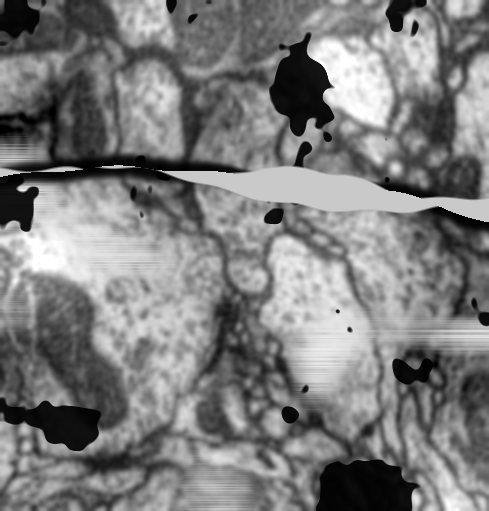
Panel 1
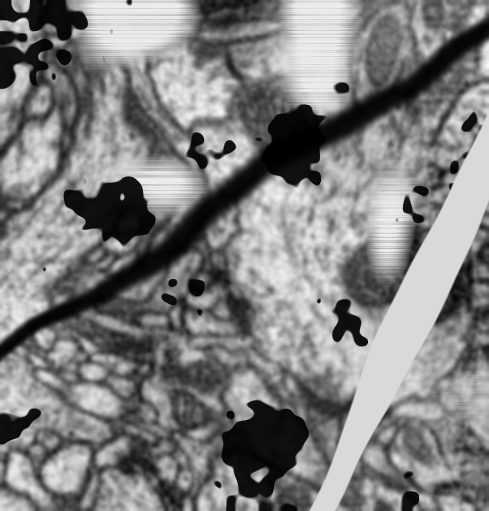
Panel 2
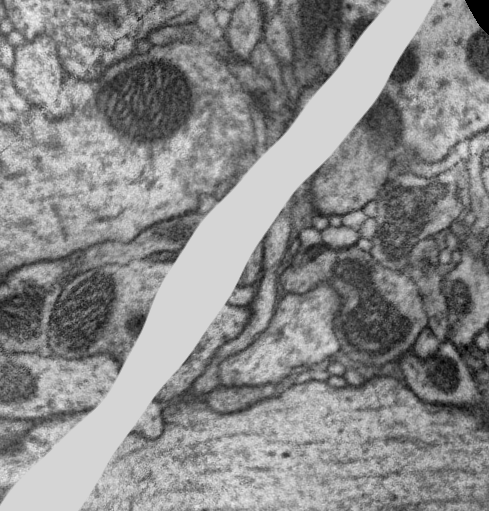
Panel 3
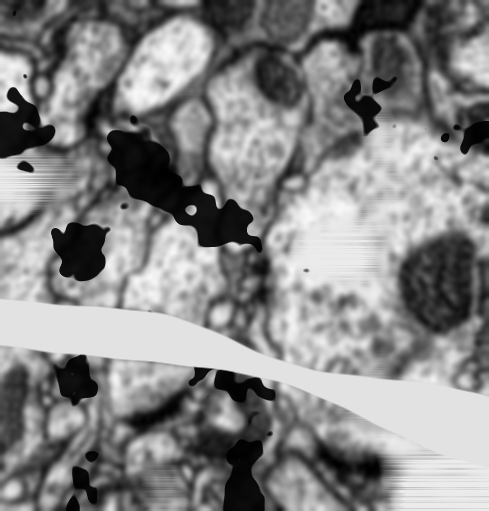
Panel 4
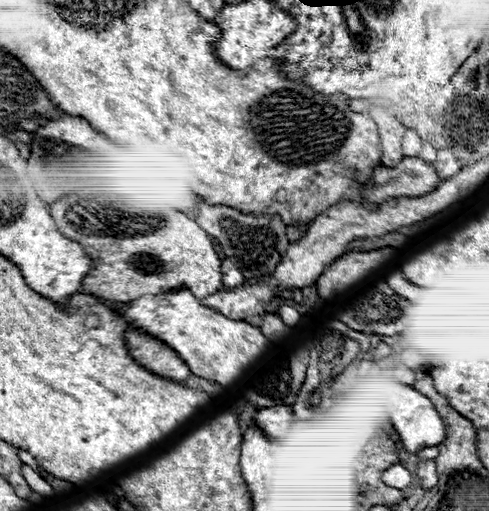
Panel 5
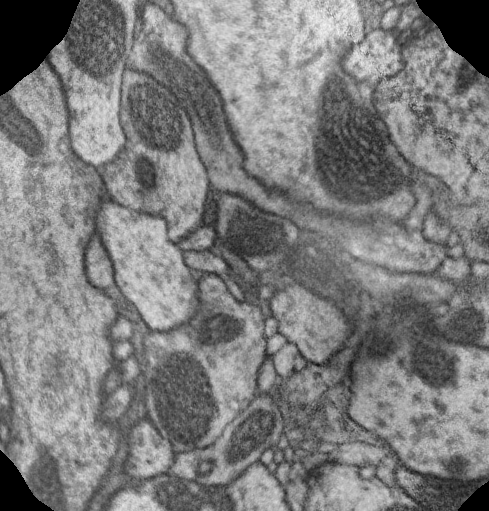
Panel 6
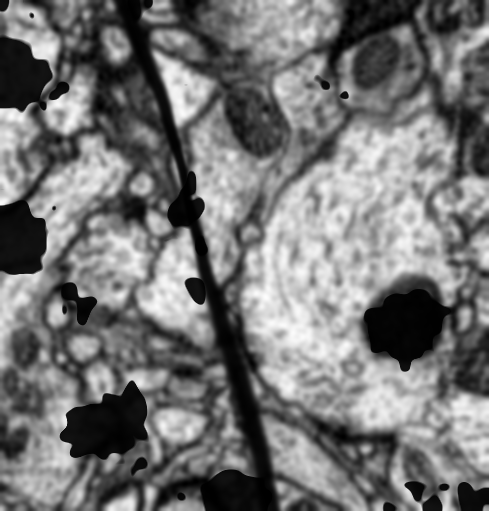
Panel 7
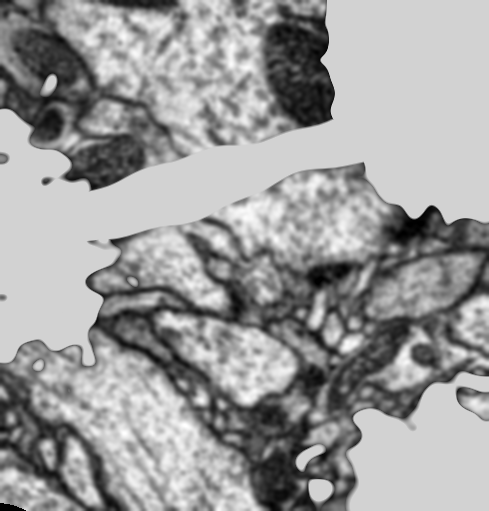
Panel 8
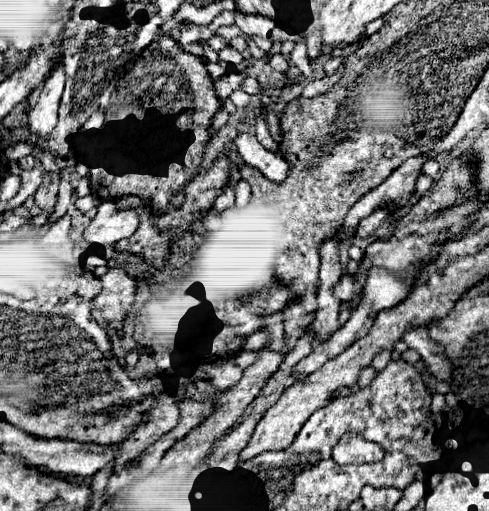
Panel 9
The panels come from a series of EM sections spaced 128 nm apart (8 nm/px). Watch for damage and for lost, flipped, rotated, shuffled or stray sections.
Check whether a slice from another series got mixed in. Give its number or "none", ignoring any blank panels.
9

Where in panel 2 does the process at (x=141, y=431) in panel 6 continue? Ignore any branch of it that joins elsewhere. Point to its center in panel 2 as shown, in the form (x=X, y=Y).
(x=44, y=335)

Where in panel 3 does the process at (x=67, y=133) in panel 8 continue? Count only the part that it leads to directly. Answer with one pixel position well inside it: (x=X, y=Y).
(x=20, y=306)

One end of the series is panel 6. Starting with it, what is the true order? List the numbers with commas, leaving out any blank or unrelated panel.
6, 5, 3, 8, 2, 7, 4, 1

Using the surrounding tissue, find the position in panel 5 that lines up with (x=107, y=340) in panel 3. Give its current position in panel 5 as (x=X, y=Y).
(x=112, y=253)

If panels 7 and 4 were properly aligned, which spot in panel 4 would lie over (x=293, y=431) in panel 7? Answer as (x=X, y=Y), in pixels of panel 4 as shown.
(x=292, y=445)

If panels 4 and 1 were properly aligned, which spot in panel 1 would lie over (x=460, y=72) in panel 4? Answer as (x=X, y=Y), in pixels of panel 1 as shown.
(x=19, y=80)

